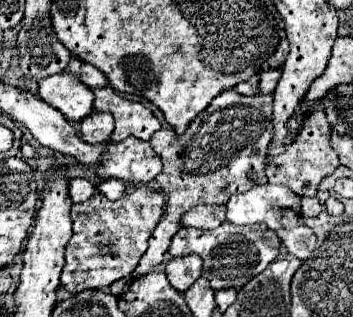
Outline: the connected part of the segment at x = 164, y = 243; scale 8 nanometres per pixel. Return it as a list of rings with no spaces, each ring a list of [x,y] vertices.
[[[224,90],[222,94],[218,94],[218,98],[214,98],[214,102],[202,114],[198,114],[198,118],[194,118],[194,122],[190,122],[188,130],[182,136],[176,136],[174,130],[170,128],[170,130],[158,130],[150,138],[154,152],[162,158],[162,164],[164,164],[162,172],[156,176],[156,184],[166,194],[168,202],[166,202],[166,214],[164,214],[162,222],[156,226],[156,230],[150,238],[150,246],[148,246],[146,254],[142,256],[138,268],[134,270],[136,278],[148,274],[150,270],[154,270],[158,264],[164,262],[164,254],[168,250],[168,244],[170,244],[172,236],[180,230],[178,222],[190,208],[194,208],[198,204],[226,204],[230,194],[246,192],[258,184],[266,184],[264,166],[266,166],[268,146],[274,136],[272,100],[274,100],[272,94],[242,96],[234,90]]]

